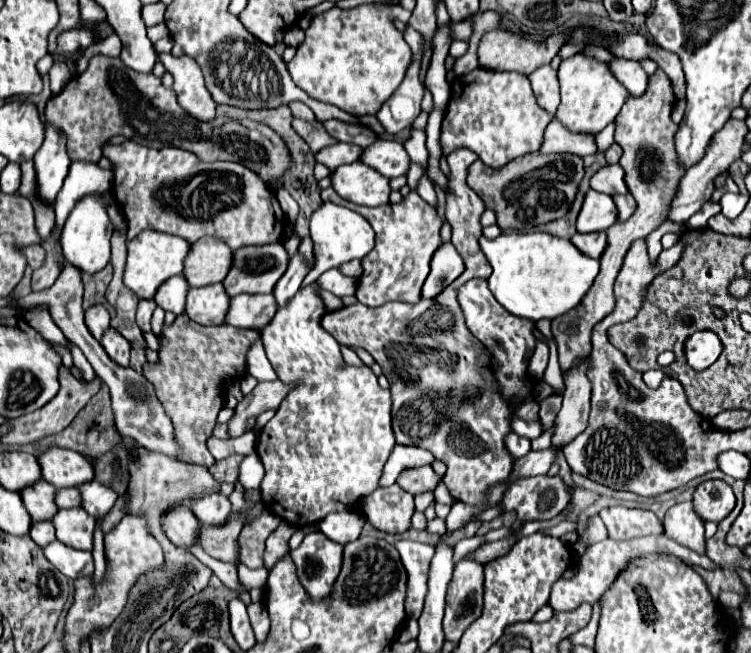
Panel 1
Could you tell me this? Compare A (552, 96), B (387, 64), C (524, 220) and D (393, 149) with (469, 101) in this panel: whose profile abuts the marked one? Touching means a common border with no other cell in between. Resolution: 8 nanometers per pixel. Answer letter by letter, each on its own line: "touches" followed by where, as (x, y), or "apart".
A: touches (536, 98)
B: apart
C: touches (507, 162)
D: apart

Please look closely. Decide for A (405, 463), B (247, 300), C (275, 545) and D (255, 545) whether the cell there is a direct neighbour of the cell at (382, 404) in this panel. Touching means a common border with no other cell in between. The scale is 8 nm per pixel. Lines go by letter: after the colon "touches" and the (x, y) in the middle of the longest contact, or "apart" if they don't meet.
A: touches (384, 465)
B: touches (270, 321)
C: touches (290, 523)
D: touches (274, 513)

